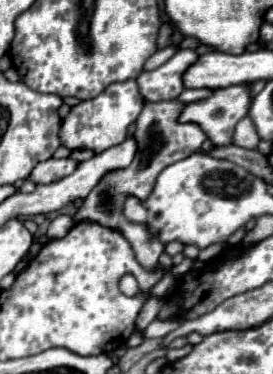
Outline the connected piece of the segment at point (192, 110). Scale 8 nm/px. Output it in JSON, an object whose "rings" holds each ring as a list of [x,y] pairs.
{"rings":[[[250,86],[218,88],[210,98],[190,102],[180,116],[180,122],[196,122],[216,146],[232,144],[234,126],[248,114]]]}

